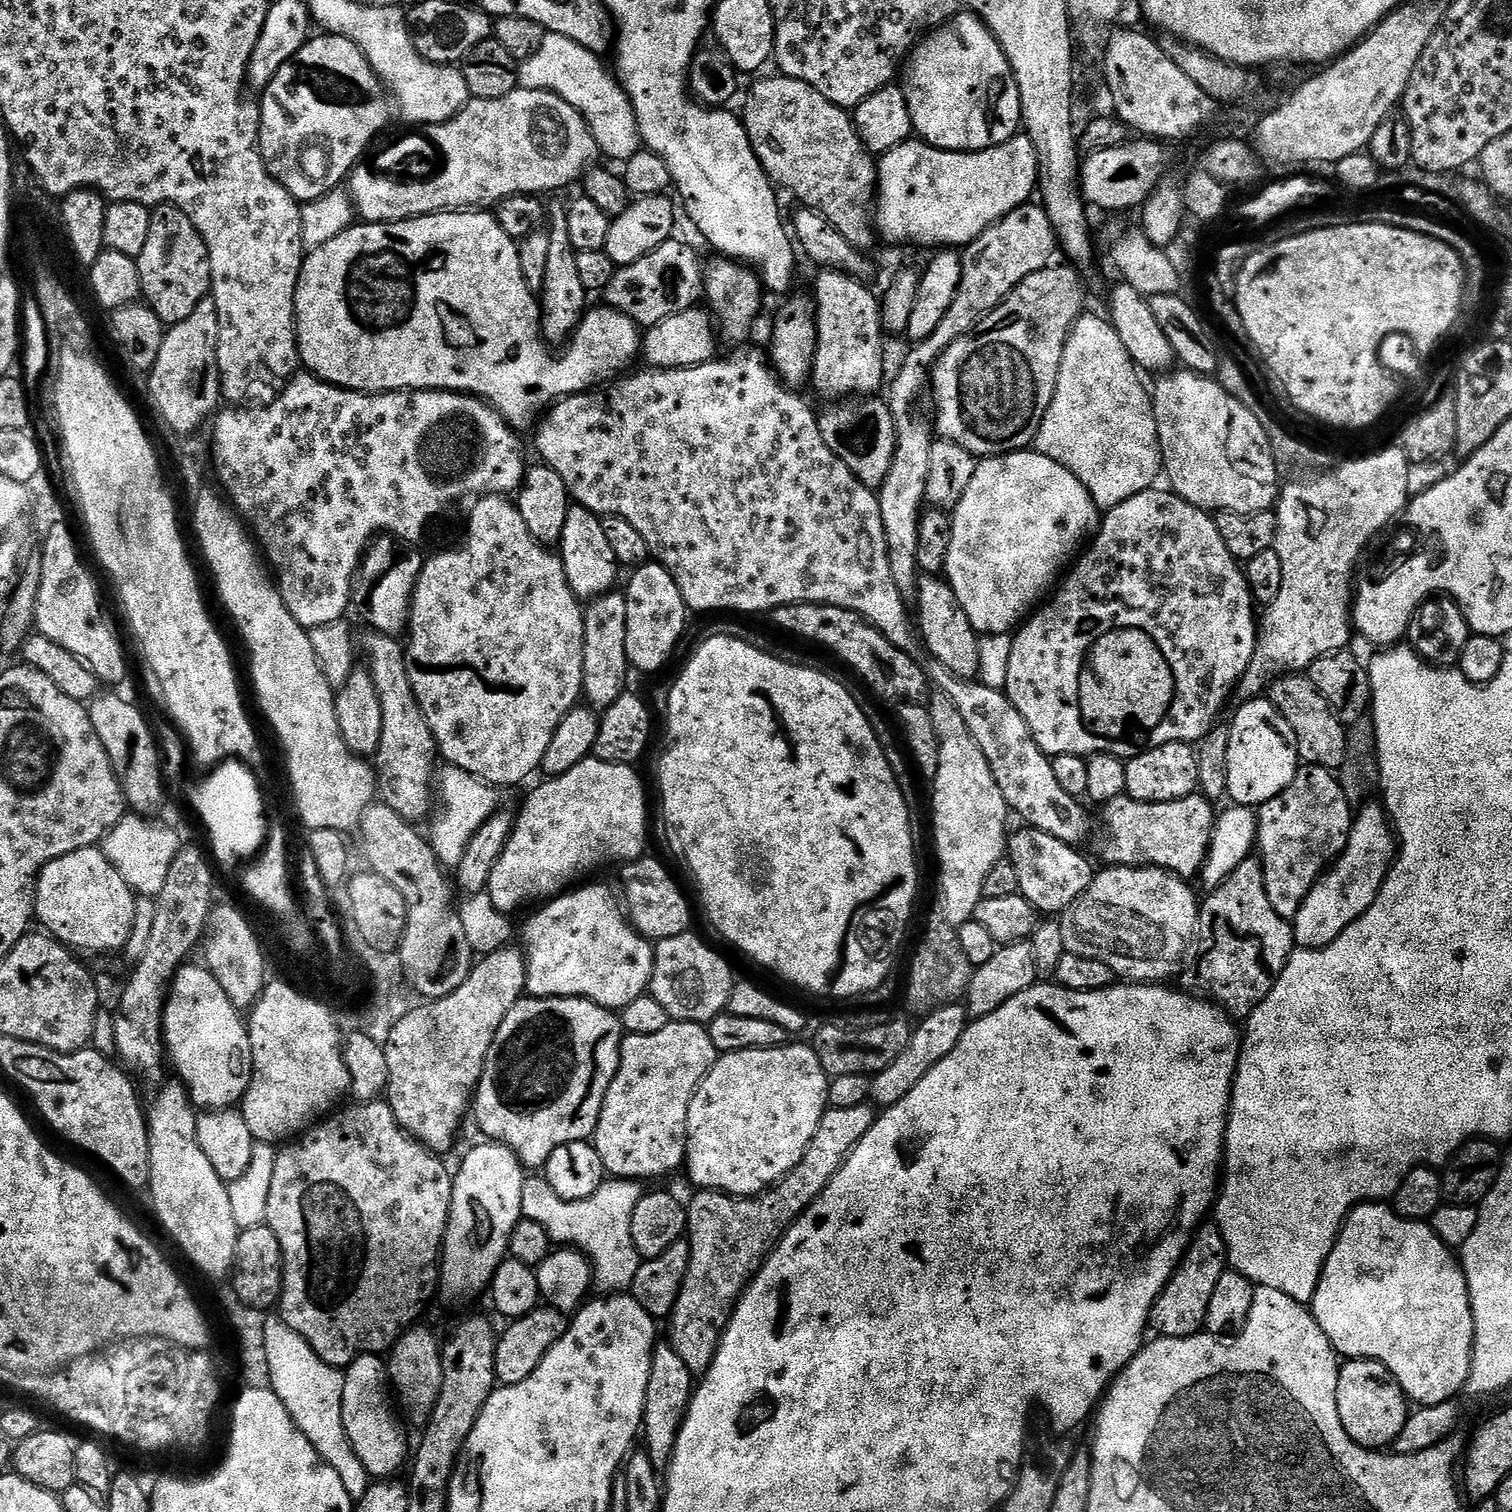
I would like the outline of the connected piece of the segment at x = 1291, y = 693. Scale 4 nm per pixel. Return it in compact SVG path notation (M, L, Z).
M1285 674L1272 681L1266 699L1286 718L1294 738L1298 742L1298 754L1304 764L1338 770L1348 757L1348 734L1346 725L1334 714L1334 710L1322 698L1318 686L1304 674Z

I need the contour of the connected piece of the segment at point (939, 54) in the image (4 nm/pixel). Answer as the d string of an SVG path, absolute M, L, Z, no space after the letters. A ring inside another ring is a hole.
M974 14L960 15L953 15L951 20L927 33L912 49L902 72L902 87L906 94L906 106L910 106L912 127L923 143L948 152L981 152L997 148L1017 135L1021 127L1020 95L1006 54L992 37L990 29Z

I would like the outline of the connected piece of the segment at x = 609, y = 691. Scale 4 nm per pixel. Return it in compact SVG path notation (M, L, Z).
M613 590L584 608L584 690L583 699L593 709L614 706L629 687L630 665L626 658L626 598L624 592Z

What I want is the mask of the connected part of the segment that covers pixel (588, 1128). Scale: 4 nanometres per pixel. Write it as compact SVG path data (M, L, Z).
M534 996L521 998L502 1018L502 1026L498 1026L498 1034L490 1046L490 1054L484 1063L480 1082L474 1093L474 1112L476 1108L476 1124L485 1132L489 1141L504 1144L519 1158L521 1164L528 1170L543 1169L544 1163L558 1150L558 1146L566 1146L566 1142L579 1140L591 1141L596 1135L598 1118L602 1114L602 1102L606 1098L606 1090L610 1090L610 1082L614 1074L618 1074L620 1065L620 1044L626 1033L620 1024L619 1015L613 1009L598 1006L593 1000L583 1000L581 996Z

